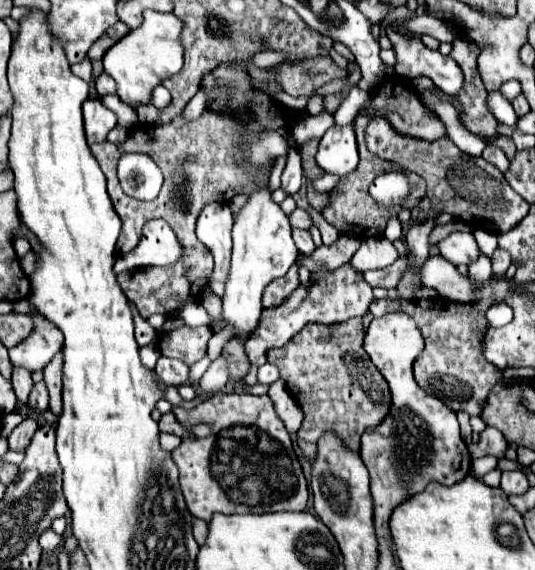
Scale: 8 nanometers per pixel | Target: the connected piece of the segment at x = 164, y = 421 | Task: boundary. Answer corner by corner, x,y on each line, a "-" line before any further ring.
164,413
162,419
160,419
160,431
164,433
172,433
172,435
178,435
178,437
186,437
188,433
184,431
184,427
176,421
174,413

